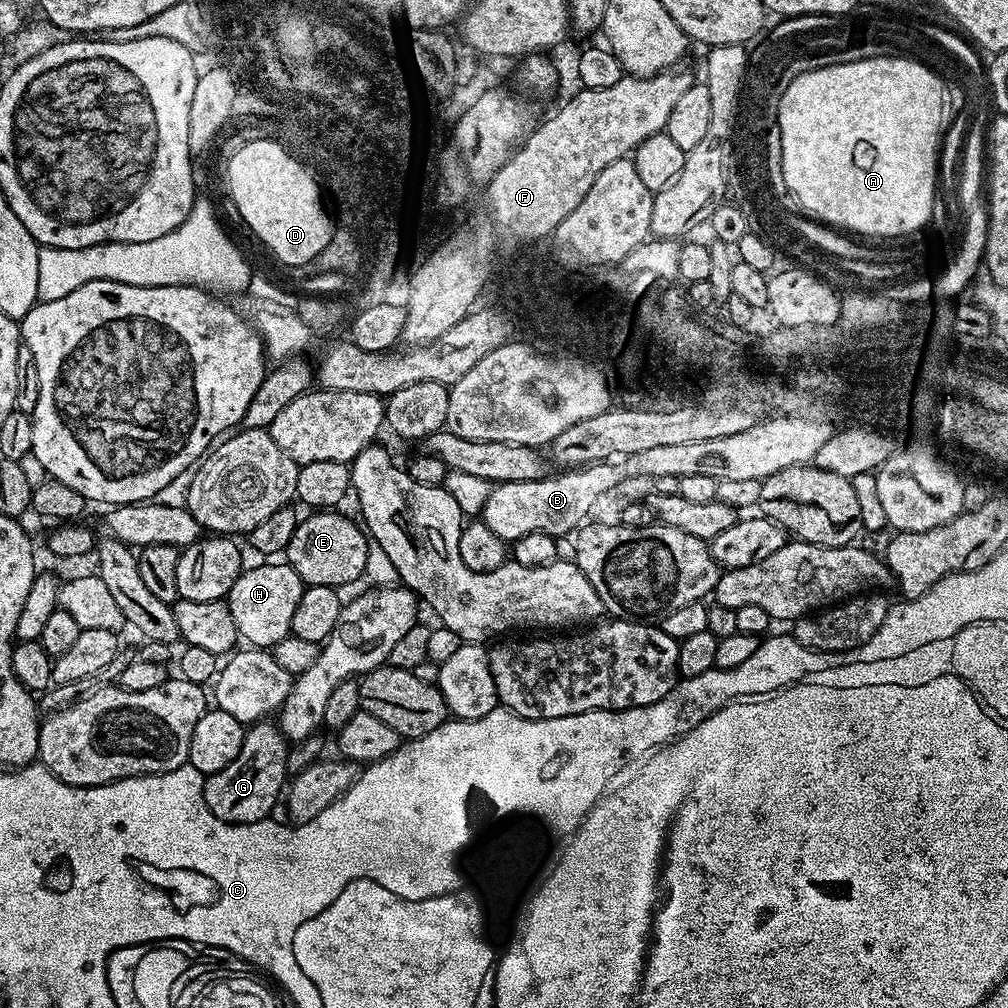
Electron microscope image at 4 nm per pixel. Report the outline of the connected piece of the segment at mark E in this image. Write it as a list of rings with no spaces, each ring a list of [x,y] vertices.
[[[316,510],[304,516],[290,538],[286,563],[293,568],[305,585],[330,586],[337,590],[364,576],[370,537],[355,519],[343,516],[340,510]]]

